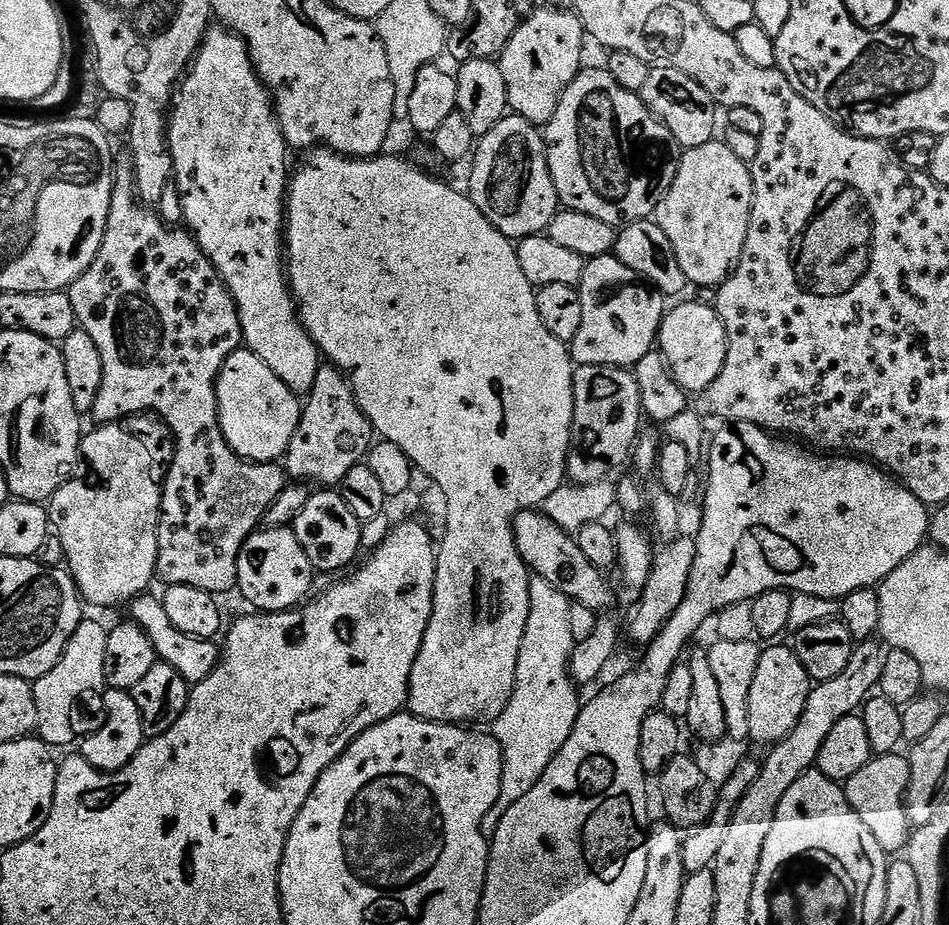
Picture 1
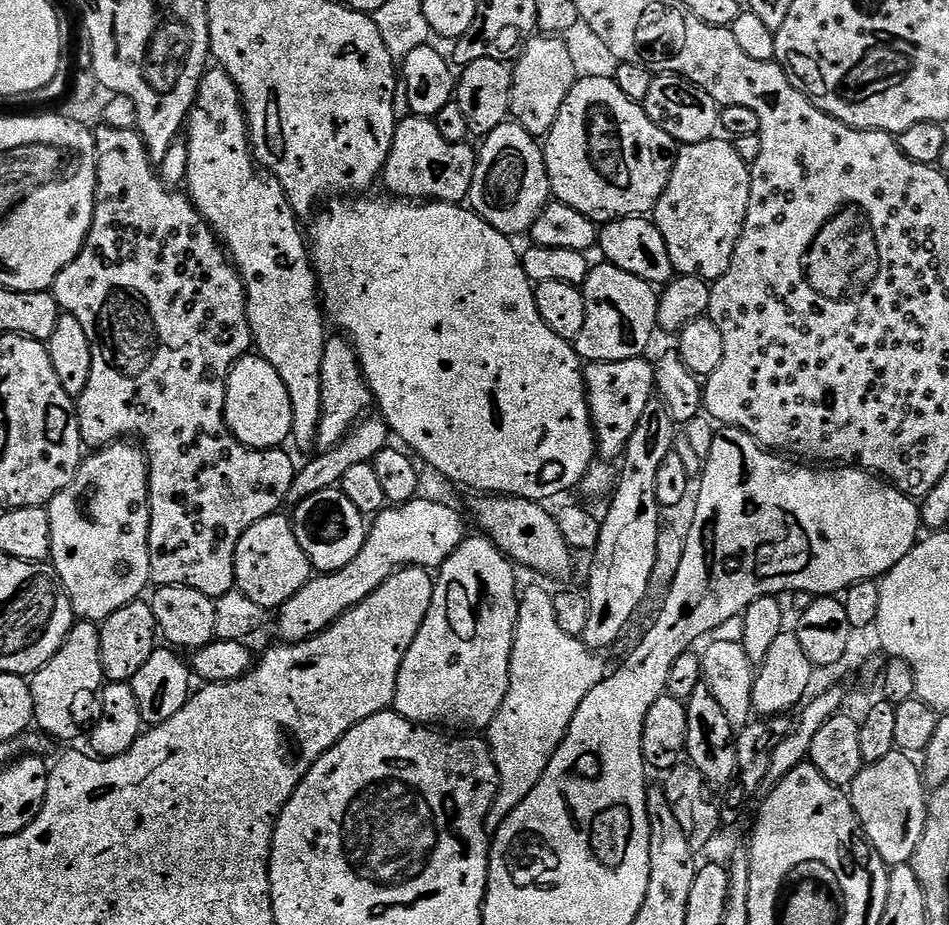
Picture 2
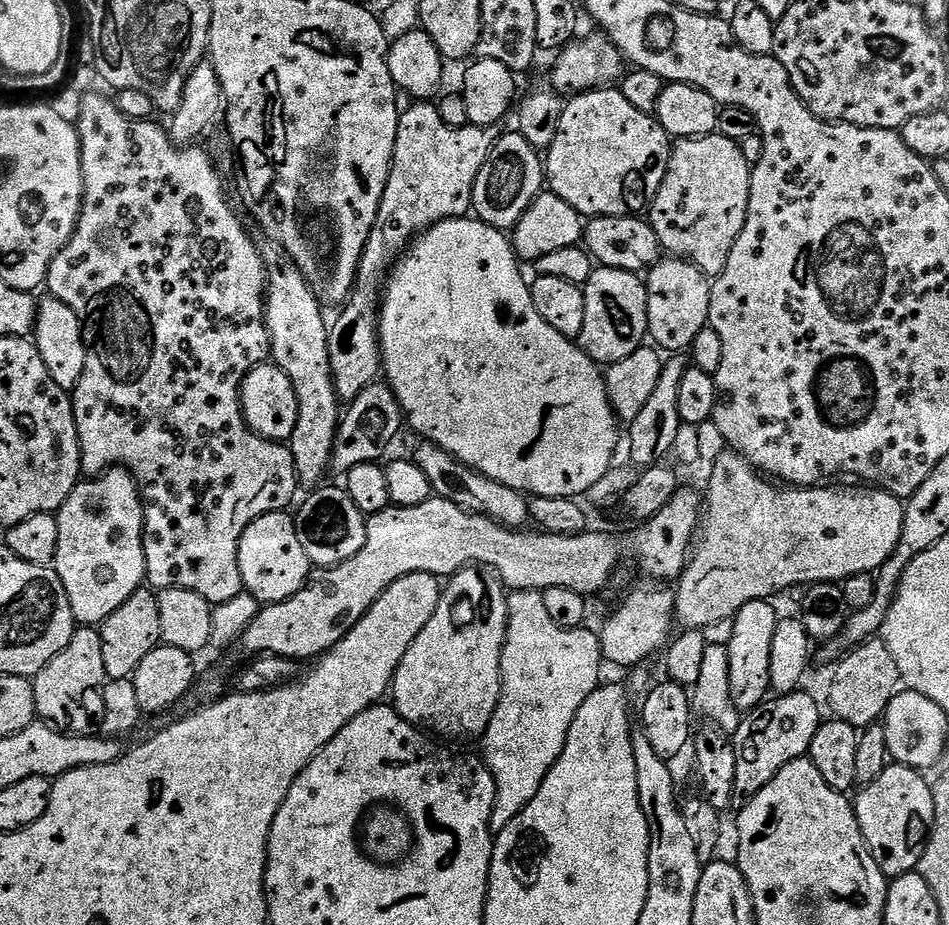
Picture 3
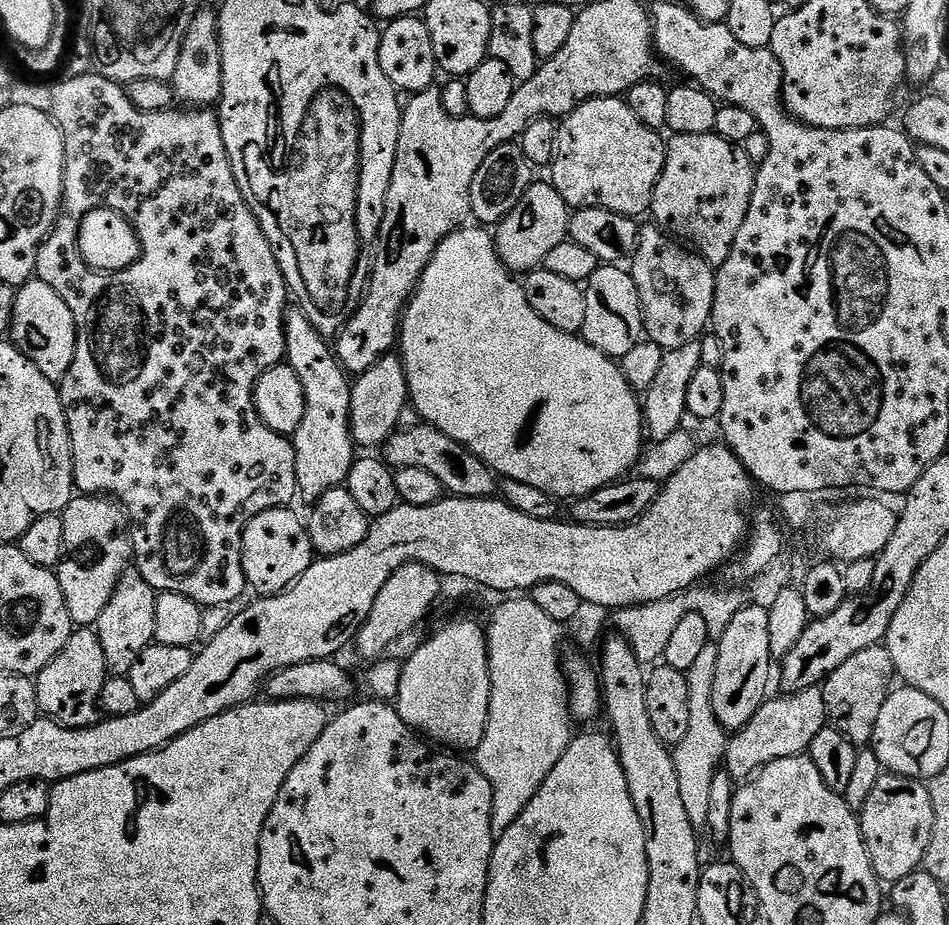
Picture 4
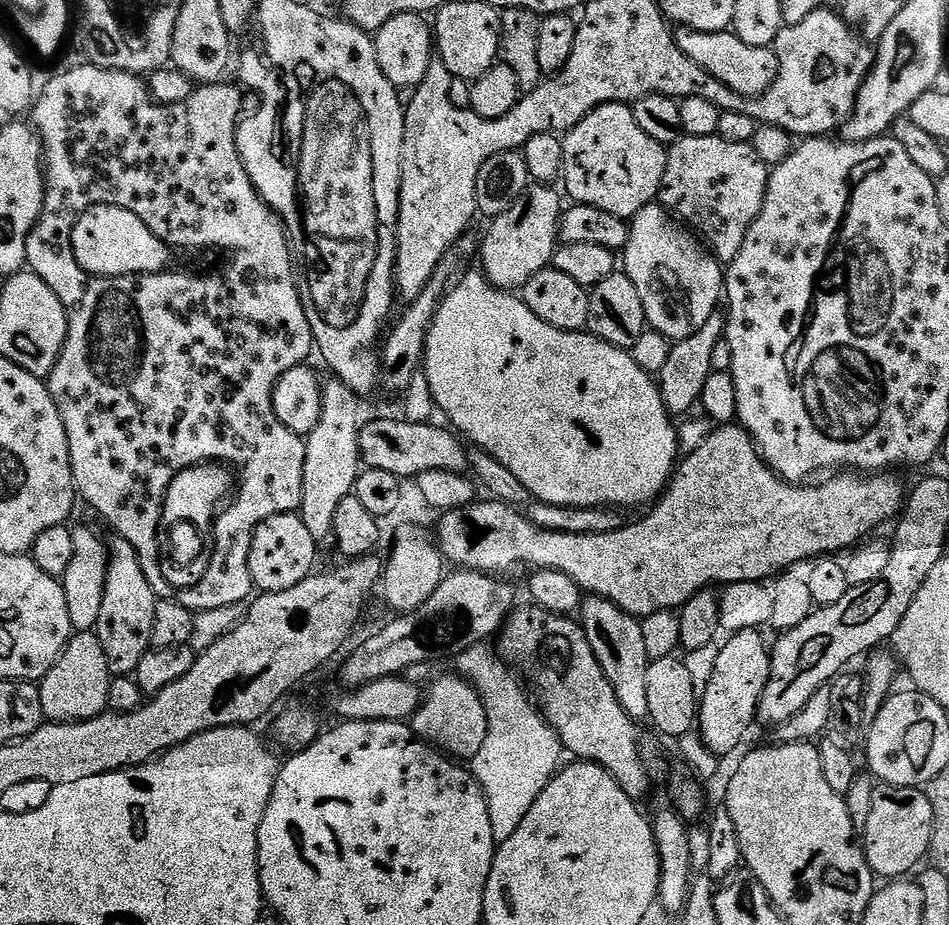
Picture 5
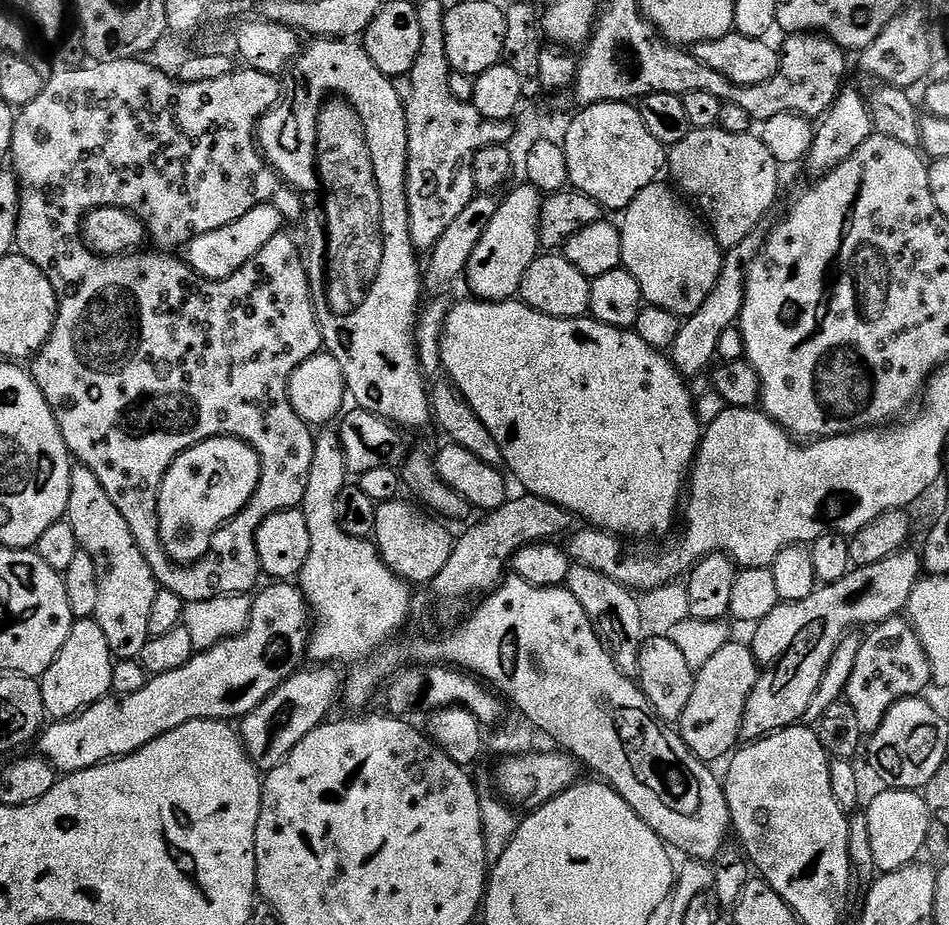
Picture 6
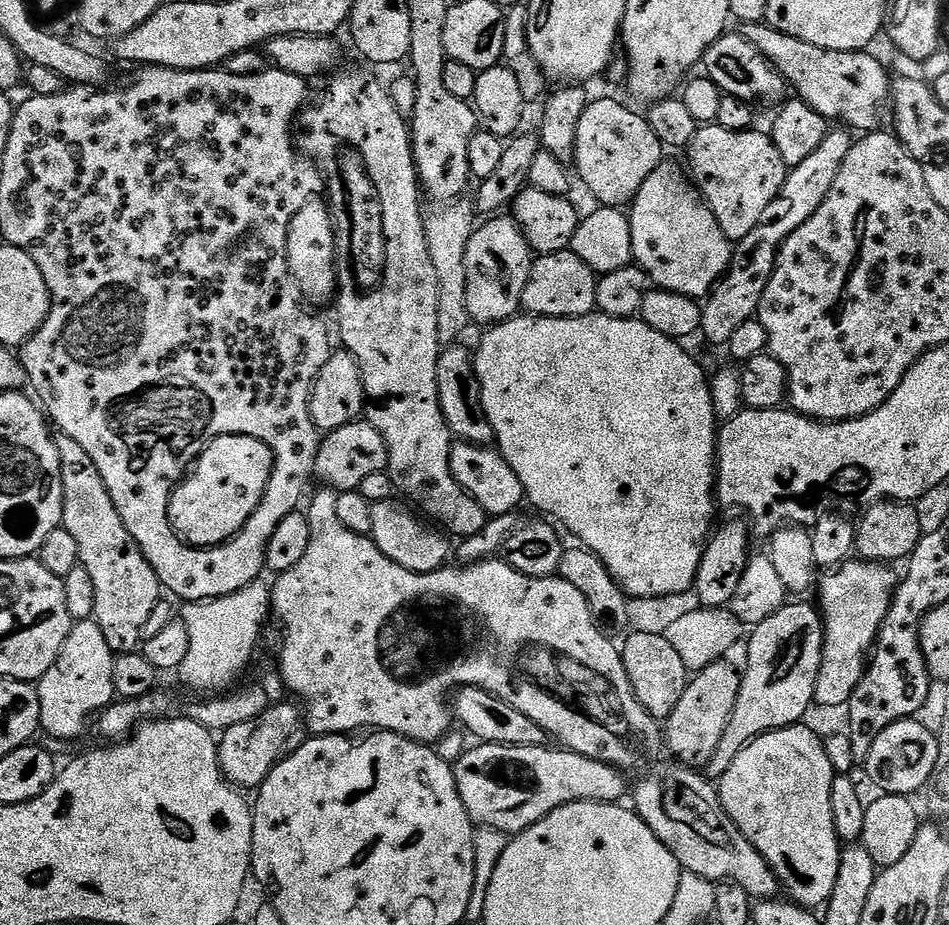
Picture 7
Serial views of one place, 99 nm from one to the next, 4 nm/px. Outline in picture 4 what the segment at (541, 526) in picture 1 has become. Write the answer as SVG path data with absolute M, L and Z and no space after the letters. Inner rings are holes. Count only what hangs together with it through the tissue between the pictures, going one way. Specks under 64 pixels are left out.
M420 423L416 429L392 433L392 437L383 445L382 456L389 468L413 468L426 470L442 482L445 493L453 497L474 498L482 500L492 498L498 492L498 477L491 468L485 466L466 446L454 442L454 438L446 438L442 430Z

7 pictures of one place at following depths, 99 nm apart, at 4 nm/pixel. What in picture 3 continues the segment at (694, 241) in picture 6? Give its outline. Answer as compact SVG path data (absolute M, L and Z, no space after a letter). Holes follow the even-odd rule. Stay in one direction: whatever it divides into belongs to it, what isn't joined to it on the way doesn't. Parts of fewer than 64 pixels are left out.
M661 258L647 269L646 283L648 335L651 343L665 353L668 351L668 354L680 354L691 349L694 338L698 338L701 330L708 327L712 293L709 277L688 260Z

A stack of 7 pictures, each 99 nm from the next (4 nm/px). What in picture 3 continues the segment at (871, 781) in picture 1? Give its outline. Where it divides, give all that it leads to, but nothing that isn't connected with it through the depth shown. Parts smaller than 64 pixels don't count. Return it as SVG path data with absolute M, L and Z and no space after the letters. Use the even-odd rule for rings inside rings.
M892 762L886 770L882 770L882 774L878 774L878 778L874 778L874 782L863 785L854 796L858 826L864 841L874 862L889 878L919 869L924 847L928 845L928 836L932 833L932 784L920 776L923 775L917 769Z

